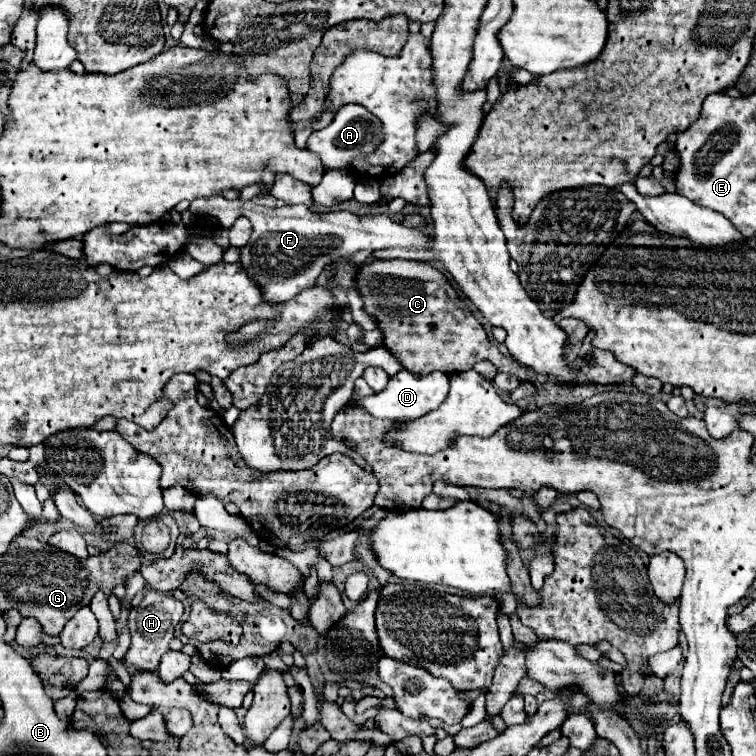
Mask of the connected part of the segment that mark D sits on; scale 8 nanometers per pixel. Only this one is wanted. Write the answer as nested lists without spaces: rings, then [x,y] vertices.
[[[401,370],[397,376],[393,376],[387,384],[387,388],[373,396],[353,396],[351,402],[359,408],[367,410],[375,418],[389,418],[389,420],[413,420],[419,418],[435,408],[441,406],[441,402],[449,394],[449,378],[443,372],[431,372],[425,376],[411,374],[409,370]]]

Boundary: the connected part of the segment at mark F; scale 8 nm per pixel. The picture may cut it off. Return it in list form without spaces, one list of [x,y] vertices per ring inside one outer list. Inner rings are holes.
[[[223,196],[199,198],[189,208],[195,216],[213,214],[221,224],[233,224],[239,216],[245,216],[253,224],[253,236],[245,248],[241,248],[241,264],[255,280],[269,302],[285,302],[297,296],[301,290],[315,286],[317,276],[331,262],[363,262],[373,250],[395,246],[423,246],[429,248],[433,240],[419,230],[411,230],[393,222],[389,216],[355,216],[351,212],[327,212],[317,214],[307,206],[283,206],[269,208],[255,204],[253,200],[225,200]]]

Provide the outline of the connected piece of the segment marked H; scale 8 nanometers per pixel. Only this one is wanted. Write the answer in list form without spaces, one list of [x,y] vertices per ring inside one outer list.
[[[147,592],[137,608],[129,612],[129,628],[131,628],[131,648],[125,654],[125,666],[131,676],[135,672],[155,672],[161,656],[169,650],[169,642],[173,638],[175,626],[181,622],[183,604],[171,594],[163,592]]]

